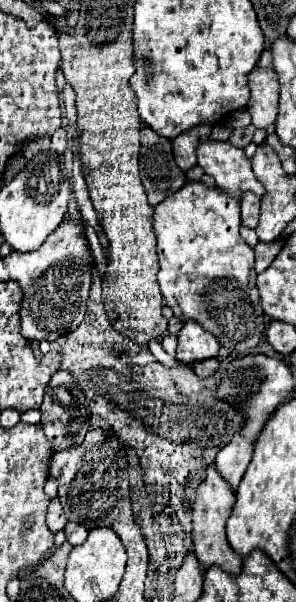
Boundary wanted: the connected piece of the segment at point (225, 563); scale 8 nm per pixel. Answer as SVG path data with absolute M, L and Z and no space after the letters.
M210 463L206 467L206 479L196 487L196 501L192 505L192 541L194 541L194 553L204 569L218 565L228 573L240 573L242 557L230 547L226 539L226 519L230 515L230 509L234 505L236 497L232 487L228 487L226 479L220 475L216 463Z

